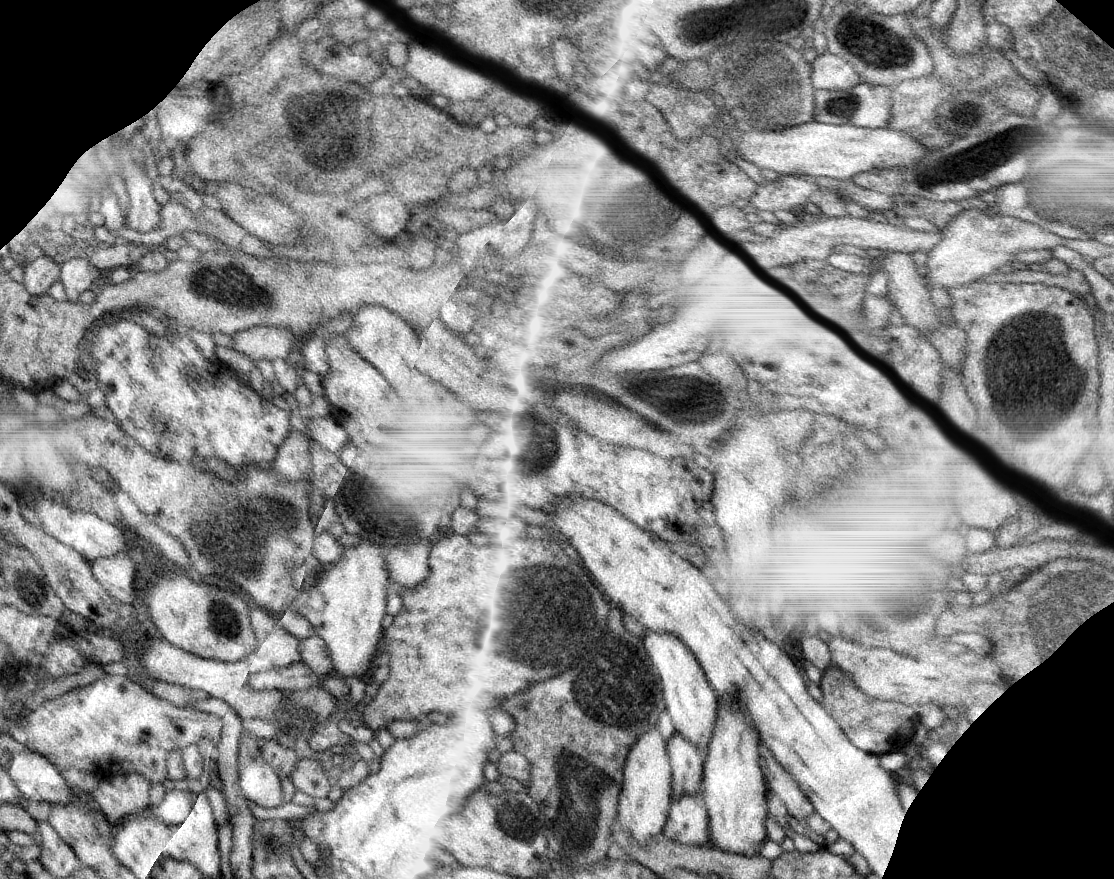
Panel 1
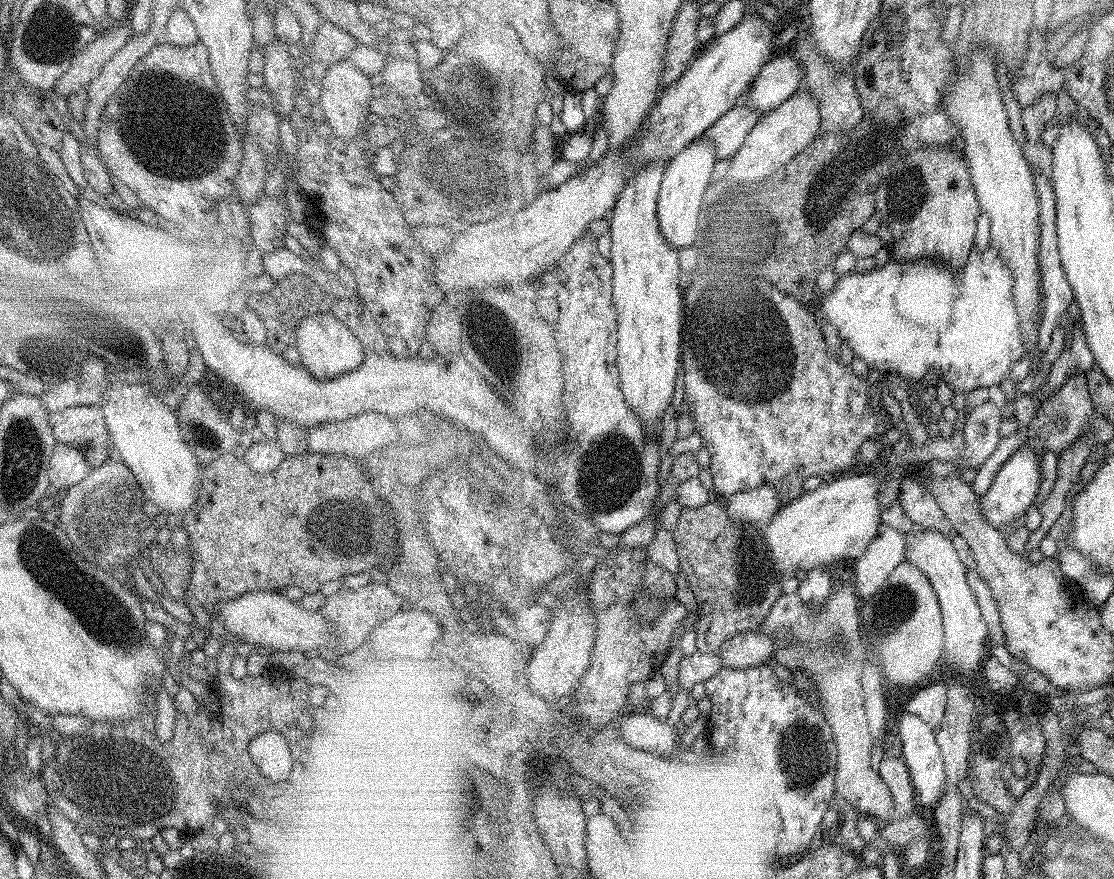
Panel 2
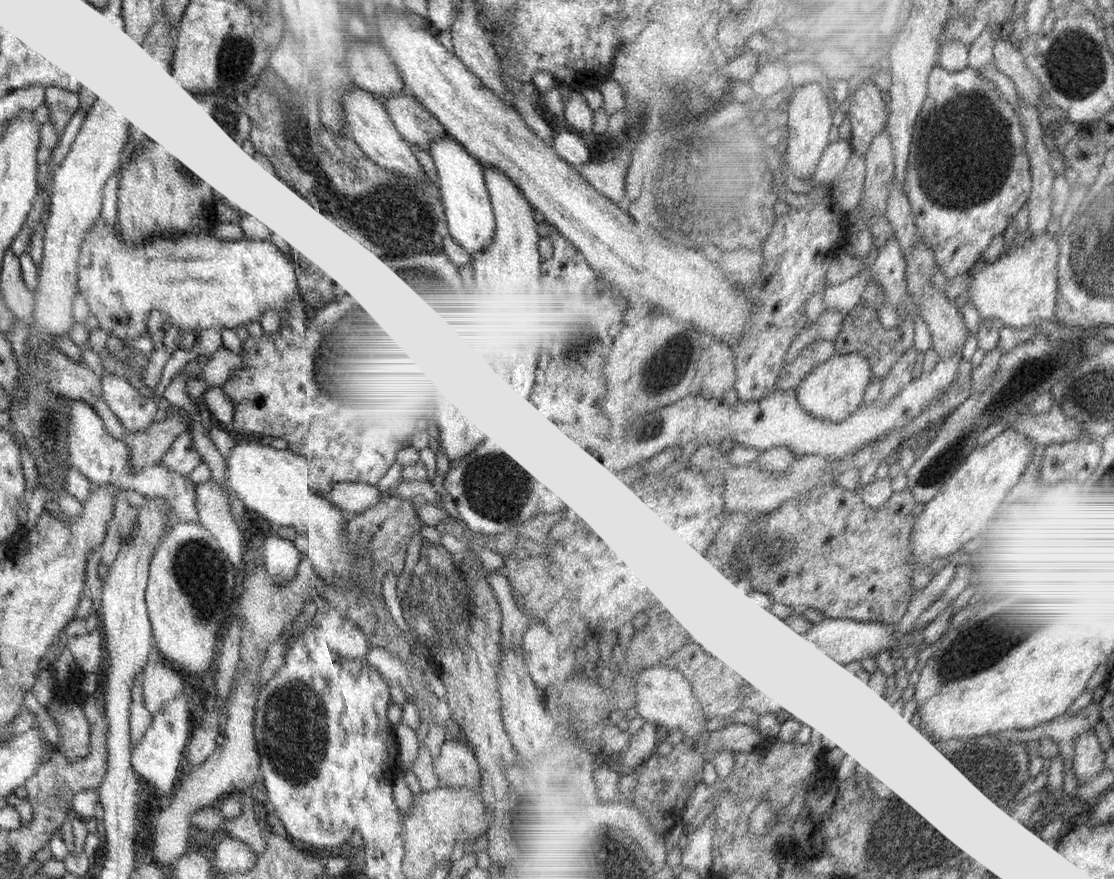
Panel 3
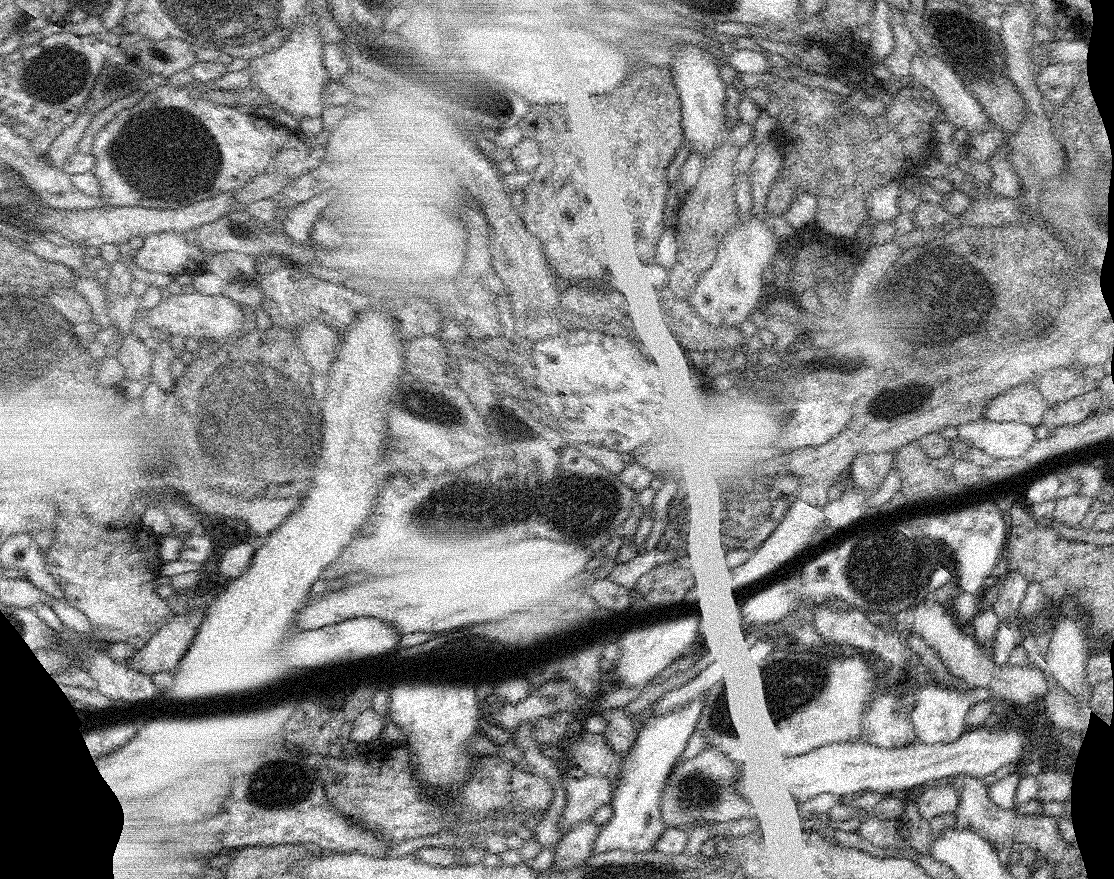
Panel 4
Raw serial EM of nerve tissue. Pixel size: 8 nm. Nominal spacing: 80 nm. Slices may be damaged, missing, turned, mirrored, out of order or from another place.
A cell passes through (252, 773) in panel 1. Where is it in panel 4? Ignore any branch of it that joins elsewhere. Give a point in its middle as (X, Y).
(638, 818)

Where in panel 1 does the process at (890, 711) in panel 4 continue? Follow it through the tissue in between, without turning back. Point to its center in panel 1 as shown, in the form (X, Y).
(113, 574)

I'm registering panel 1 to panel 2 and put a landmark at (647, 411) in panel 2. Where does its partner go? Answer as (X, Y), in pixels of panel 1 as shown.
(552, 498)

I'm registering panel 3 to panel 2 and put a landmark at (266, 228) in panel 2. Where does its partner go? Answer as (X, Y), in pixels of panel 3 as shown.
(887, 261)

